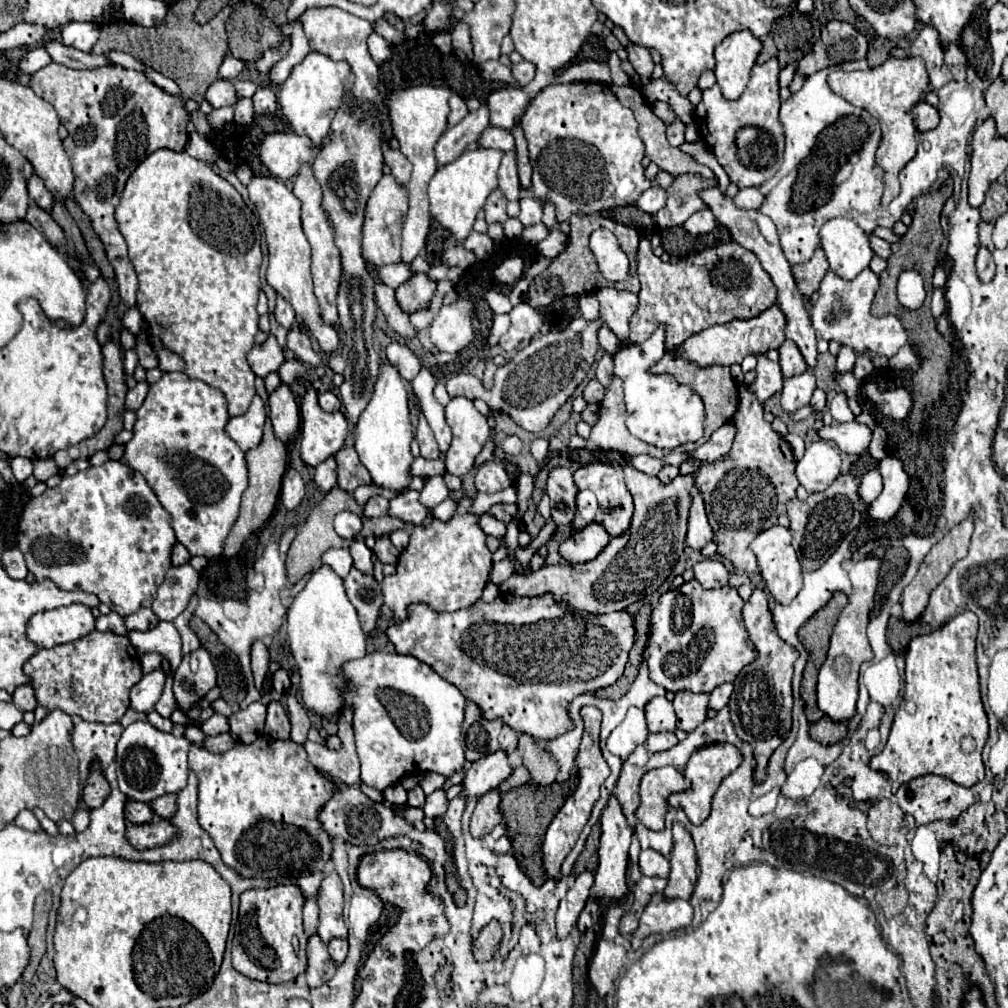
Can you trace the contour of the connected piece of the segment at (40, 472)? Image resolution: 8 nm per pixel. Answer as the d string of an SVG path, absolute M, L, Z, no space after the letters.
M40 459L34 463L34 477L38 481L46 481L48 477L58 473L58 465L52 459Z

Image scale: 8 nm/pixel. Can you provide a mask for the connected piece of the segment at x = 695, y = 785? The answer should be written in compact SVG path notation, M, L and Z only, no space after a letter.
M716 743L716 745L708 745L708 747L702 747L702 749L694 751L690 755L688 763L686 763L686 769L684 769L684 777L690 781L690 789L686 789L682 793L672 793L668 797L668 805L676 807L676 809L682 809L694 825L704 823L708 819L708 813L710 813L712 795L716 793L716 789L722 783L722 779L728 777L740 763L742 763L740 751L734 745Z

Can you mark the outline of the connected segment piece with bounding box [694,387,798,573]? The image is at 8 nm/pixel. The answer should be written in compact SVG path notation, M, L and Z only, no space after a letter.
M740 387L738 393L740 405L734 413L736 435L732 449L712 463L702 463L694 475L694 485L700 489L706 505L708 523L714 531L712 541L718 547L716 553L728 559L736 569L756 573L758 563L750 543L758 533L778 523L778 503L796 497L796 459L788 441L764 419L762 403L756 401L756 395L746 387Z

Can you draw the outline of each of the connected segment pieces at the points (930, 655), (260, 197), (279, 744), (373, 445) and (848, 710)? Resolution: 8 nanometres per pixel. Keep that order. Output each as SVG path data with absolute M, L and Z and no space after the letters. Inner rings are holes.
M964 611L950 619L944 627L934 629L928 635L918 635L908 643L906 649L906 673L904 673L904 697L900 709L894 715L894 723L884 749L870 757L870 767L882 771L892 781L892 791L896 793L902 783L908 783L920 775L944 775L962 787L972 787L984 779L982 749L988 739L988 719L980 699L980 681L976 669L974 641L978 633L978 617L972 611ZM970 737L974 741L974 751L962 751L962 741Z
M252 177L248 183L248 197L256 205L258 217L264 225L266 235L266 247L270 255L266 281L270 287L276 289L278 295L288 299L300 315L310 333L318 339L320 349L326 353L332 353L338 347L338 335L336 331L320 321L320 309L316 305L316 297L312 297L312 275L310 275L310 245L304 237L302 223L300 223L300 201L294 197L294 193L274 177Z
M258 737L254 743L236 743L234 749L216 755L204 747L190 749L190 769L198 775L198 821L212 835L224 863L238 871L242 877L266 877L278 875L298 877L310 871L322 871L332 855L332 843L328 833L320 829L316 813L320 813L324 801L338 791L338 787L322 775L310 761L302 745L292 739L274 741Z
M386 357L378 359L380 373L374 383L374 393L366 409L362 411L358 423L354 425L354 449L362 461L362 465L370 471L374 483L378 487L402 489L410 483L410 465L414 461L410 453L410 443L414 439L414 431L410 425L408 411L408 391L404 379L398 373L398 367L390 363Z
M862 559L862 561L848 561L844 567L852 579L854 593L850 595L848 605L838 617L830 637L830 649L824 665L818 671L818 709L828 715L832 721L848 721L856 713L856 697L858 697L858 667L864 661L872 659L872 649L866 637L866 625L870 611L874 607L874 593L878 587L878 569L880 559Z

